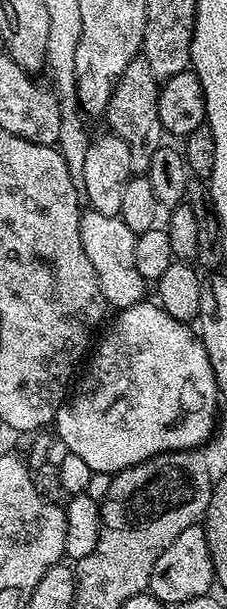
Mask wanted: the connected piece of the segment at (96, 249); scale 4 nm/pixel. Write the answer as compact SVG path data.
M92 209L81 212L79 233L83 241L83 253L91 260L95 277L99 277L99 289L106 304L113 309L124 309L146 298L147 280L135 269L135 241L137 236L118 216L108 216Z

